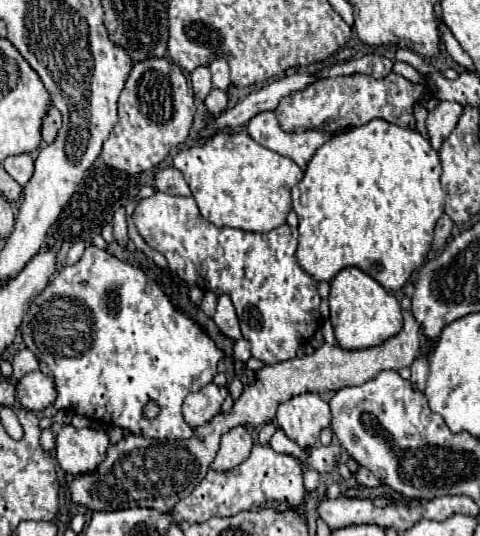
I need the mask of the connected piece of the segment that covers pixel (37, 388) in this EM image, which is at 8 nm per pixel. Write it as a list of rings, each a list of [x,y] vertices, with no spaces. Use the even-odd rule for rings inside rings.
[[[34,371],[34,373],[24,375],[24,379],[18,381],[16,397],[24,409],[42,413],[48,405],[54,403],[56,387],[54,387],[52,377],[44,375],[42,371]]]

